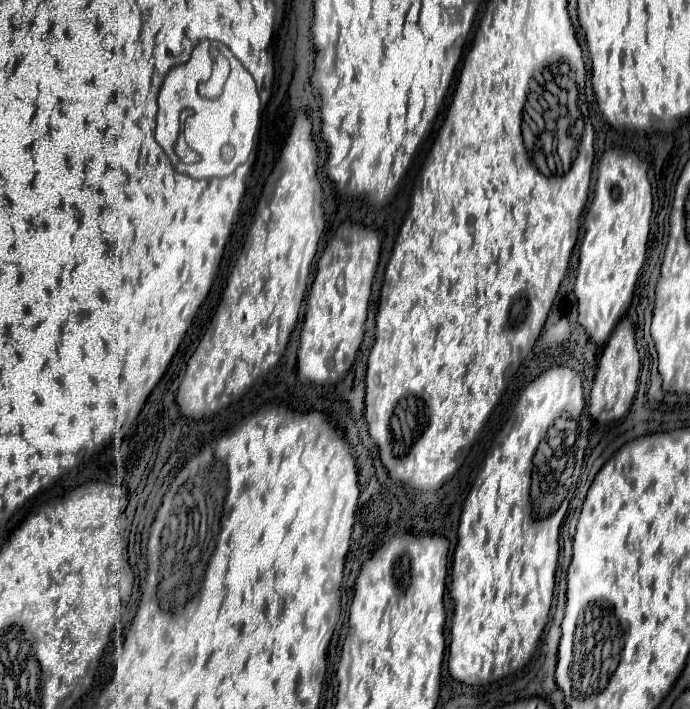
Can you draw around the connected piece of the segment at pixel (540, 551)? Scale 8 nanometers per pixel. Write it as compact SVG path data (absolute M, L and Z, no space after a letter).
M557 366L557 368L547 368L545 372L541 372L533 382L529 382L523 392L519 394L505 426L501 428L501 432L497 434L497 444L493 446L493 450L487 454L485 462L463 504L463 512L459 518L459 530L457 530L457 548L453 554L453 566L451 566L451 598L455 602L455 614L453 614L453 622L451 622L451 644L449 644L449 672L455 680L465 682L465 684L487 684L492 680L497 680L509 672L515 672L517 668L523 668L529 658L533 656L537 642L543 634L543 628L547 624L549 618L549 608L551 608L551 600L553 600L553 588L555 588L555 568L557 568L557 558L559 558L559 526L563 522L563 516L549 516L549 518L535 518L531 516L531 502L529 502L529 486L531 486L531 460L533 454L537 450L537 444L543 440L543 436L547 434L549 426L555 422L555 418L559 418L561 414L577 414L577 408L583 408L584 391L582 382L575 374L575 370L567 368L567 366Z

